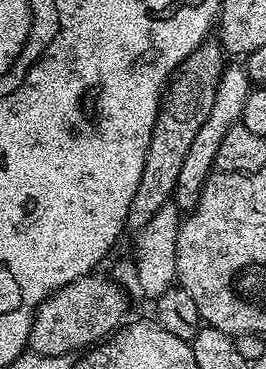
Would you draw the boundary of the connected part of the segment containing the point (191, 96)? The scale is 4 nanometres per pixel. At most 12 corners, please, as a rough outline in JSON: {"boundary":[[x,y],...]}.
{"boundary":[[221,42],[201,43],[164,87],[128,205],[137,233],[167,206],[212,113]]}

